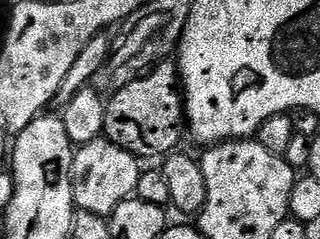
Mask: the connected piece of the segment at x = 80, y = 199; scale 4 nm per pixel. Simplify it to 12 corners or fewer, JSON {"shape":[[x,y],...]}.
{"shape":[[101,137],[76,147],[75,210],[105,217],[135,196],[141,160]]}

